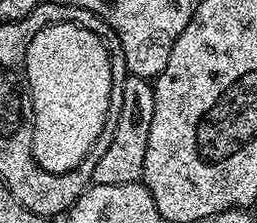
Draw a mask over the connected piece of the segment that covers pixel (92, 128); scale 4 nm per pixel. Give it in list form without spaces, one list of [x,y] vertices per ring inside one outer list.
[[[50,23],[31,39],[25,54],[25,75],[32,97],[33,133],[32,155],[36,163],[47,172],[69,172],[81,163],[87,150],[102,132],[106,117],[111,110],[113,71],[110,51],[97,35],[74,23]]]

